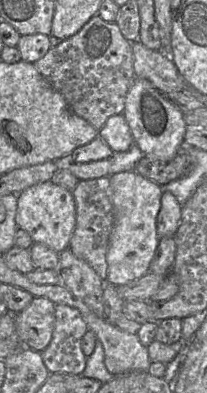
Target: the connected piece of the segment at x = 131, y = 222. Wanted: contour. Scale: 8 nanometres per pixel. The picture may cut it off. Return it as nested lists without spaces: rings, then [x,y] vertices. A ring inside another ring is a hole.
[[[135,171],[118,172],[109,176],[114,207],[114,225],[107,253],[106,282],[114,286],[126,285],[149,273],[159,238],[156,217],[160,208],[162,186]]]

